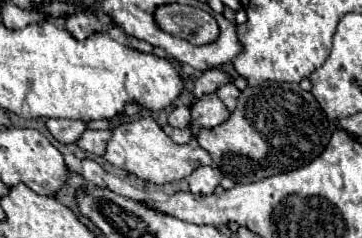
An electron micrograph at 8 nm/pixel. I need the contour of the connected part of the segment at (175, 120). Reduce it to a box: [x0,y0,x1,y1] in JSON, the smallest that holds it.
[169,105,191,129]

